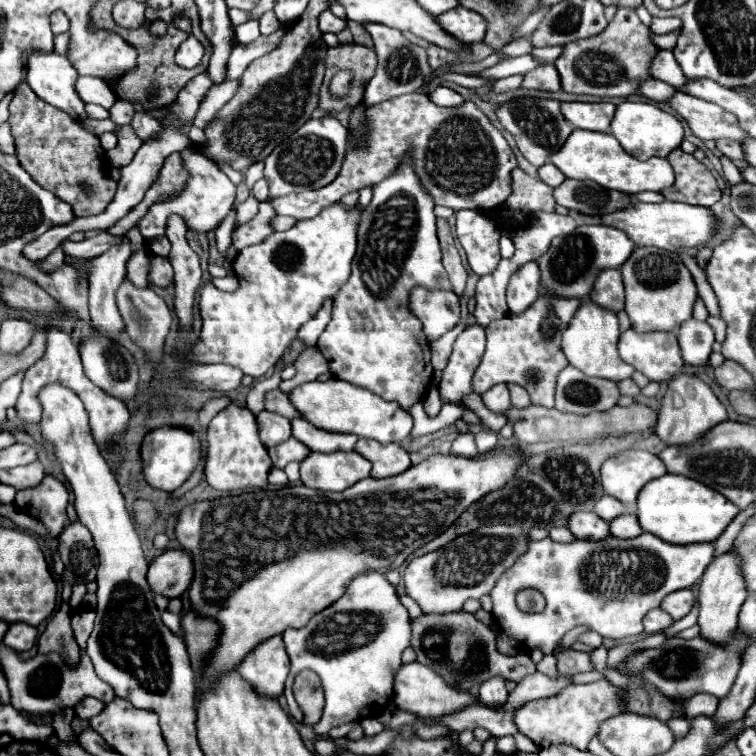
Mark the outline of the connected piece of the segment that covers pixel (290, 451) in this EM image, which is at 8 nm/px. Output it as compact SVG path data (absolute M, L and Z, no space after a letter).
M290 438L284 444L278 444L276 448L270 450L270 458L276 468L286 468L288 462L302 462L308 454L310 450L304 444L300 444L296 438Z

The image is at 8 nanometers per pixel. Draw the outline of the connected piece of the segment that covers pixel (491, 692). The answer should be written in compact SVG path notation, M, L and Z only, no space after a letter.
M492 676L480 686L480 700L486 706L498 706L508 700L508 690L506 690L506 680L502 676Z

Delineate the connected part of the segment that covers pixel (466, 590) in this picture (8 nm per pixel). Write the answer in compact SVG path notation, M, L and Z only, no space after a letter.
M484 526L476 532L458 536L440 550L414 558L404 572L406 594L412 596L422 612L456 612L464 600L490 594L496 580L528 550L528 538L516 526Z

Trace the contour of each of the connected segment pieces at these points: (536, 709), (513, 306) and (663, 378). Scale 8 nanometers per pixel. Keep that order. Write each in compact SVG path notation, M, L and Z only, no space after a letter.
M598 680L592 684L572 684L548 700L530 700L514 710L516 728L528 736L536 746L540 744L576 744L576 748L586 748L588 742L598 734L598 728L610 716L626 712L624 692L610 684L608 680Z
M536 262L526 264L524 268L520 268L516 276L511 276L506 289L510 313L523 312L538 298L538 280L540 280L540 270L536 268Z
M628 328L620 336L618 352L624 362L654 382L670 382L684 366L674 332L640 334Z

